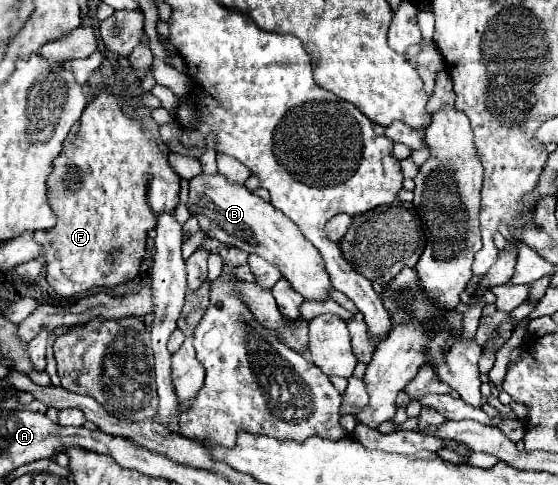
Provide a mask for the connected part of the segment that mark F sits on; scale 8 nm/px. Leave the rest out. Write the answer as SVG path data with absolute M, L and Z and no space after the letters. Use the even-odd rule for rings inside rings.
M104 87L98 91L98 95L86 105L80 121L70 129L66 141L64 141L64 149L60 153L60 157L54 161L54 171L52 175L48 177L48 197L50 197L50 205L54 209L54 213L58 215L58 223L56 227L52 227L50 231L38 231L36 233L36 239L40 243L48 243L50 249L46 249L46 279L48 283L52 285L52 289L56 291L56 295L60 297L81 297L85 296L89 290L94 287L114 287L118 283L124 283L132 277L138 275L138 269L140 269L140 261L144 257L144 245L146 245L146 235L150 229L156 227L156 215L154 213L160 213L160 211L170 211L178 205L178 191L180 191L180 177L178 173L170 167L168 163L168 155L162 151L162 147L156 143L156 139L150 135L150 131L146 129L146 125L138 119L132 119L130 115L126 115L122 111L122 95L120 93L114 93L112 89ZM148 157L164 157L164 161L156 161L156 165L150 169L150 163L148 163Z

